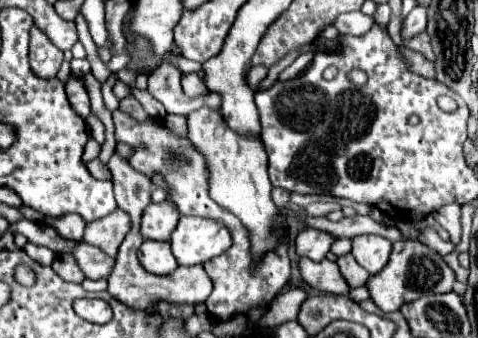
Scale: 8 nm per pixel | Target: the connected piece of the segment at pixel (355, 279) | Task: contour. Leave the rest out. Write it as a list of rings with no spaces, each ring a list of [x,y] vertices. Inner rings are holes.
[[[344,254],[344,256],[338,256],[338,266],[340,266],[340,272],[342,276],[346,278],[346,282],[350,284],[350,288],[358,288],[358,286],[364,286],[364,282],[368,280],[368,272],[354,260],[352,254]]]

